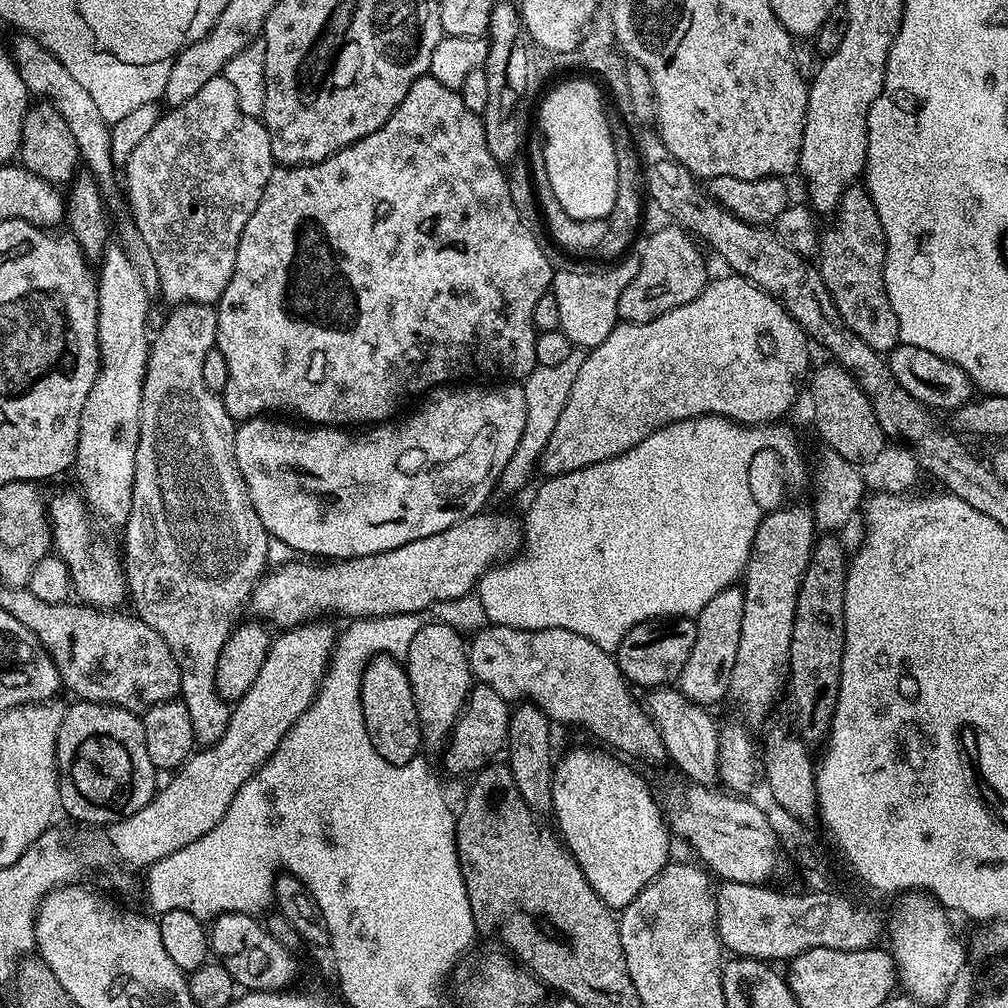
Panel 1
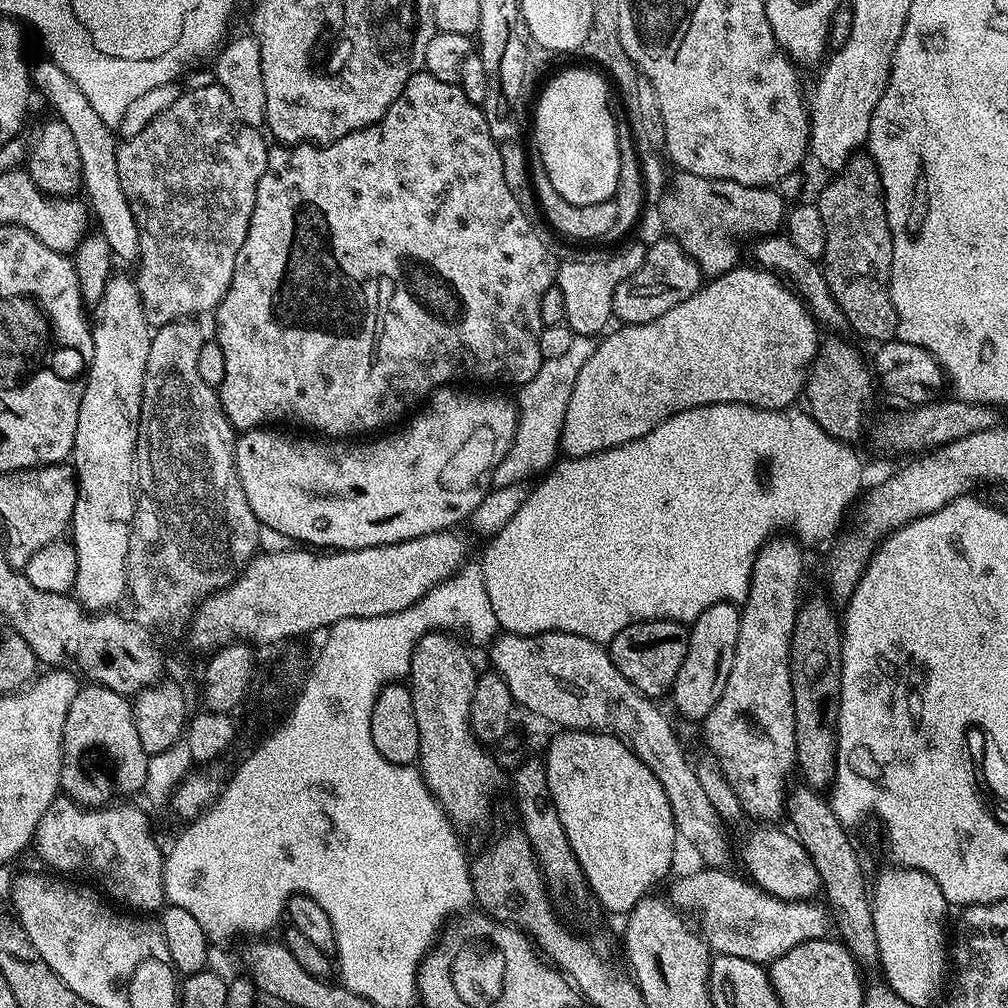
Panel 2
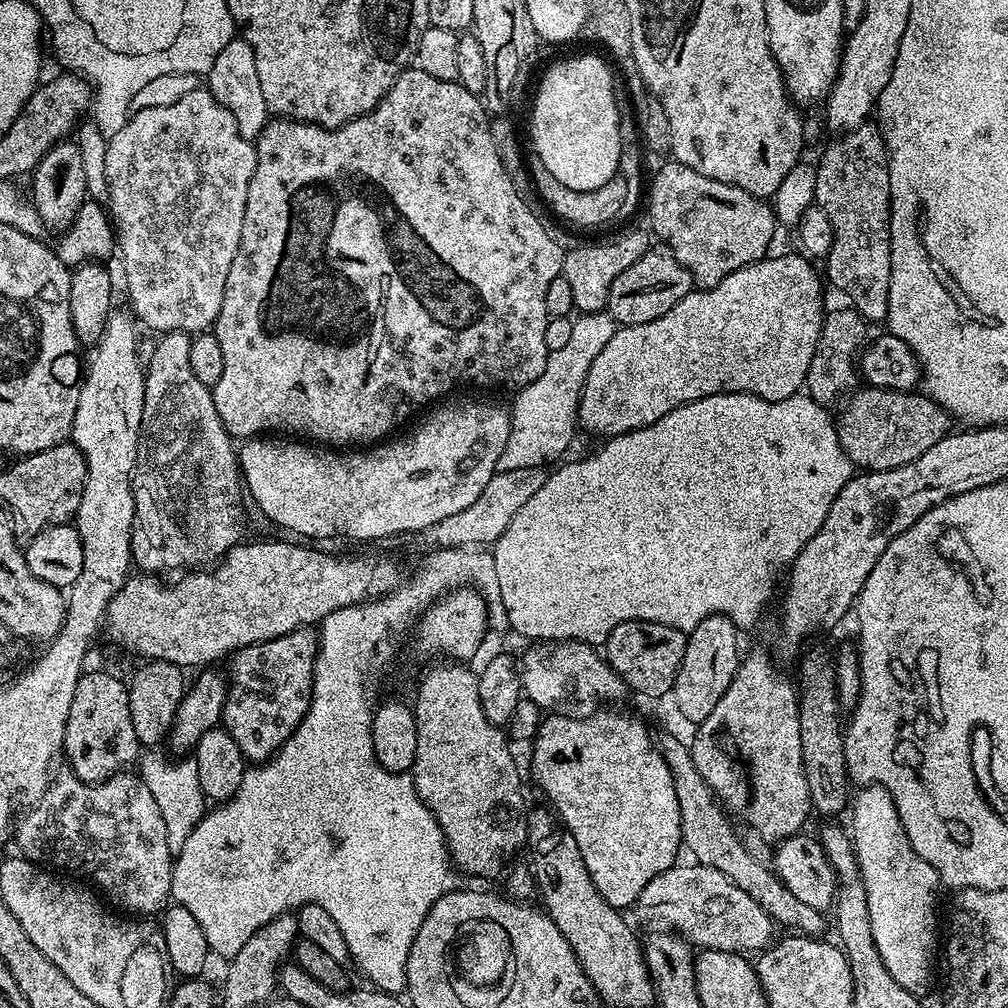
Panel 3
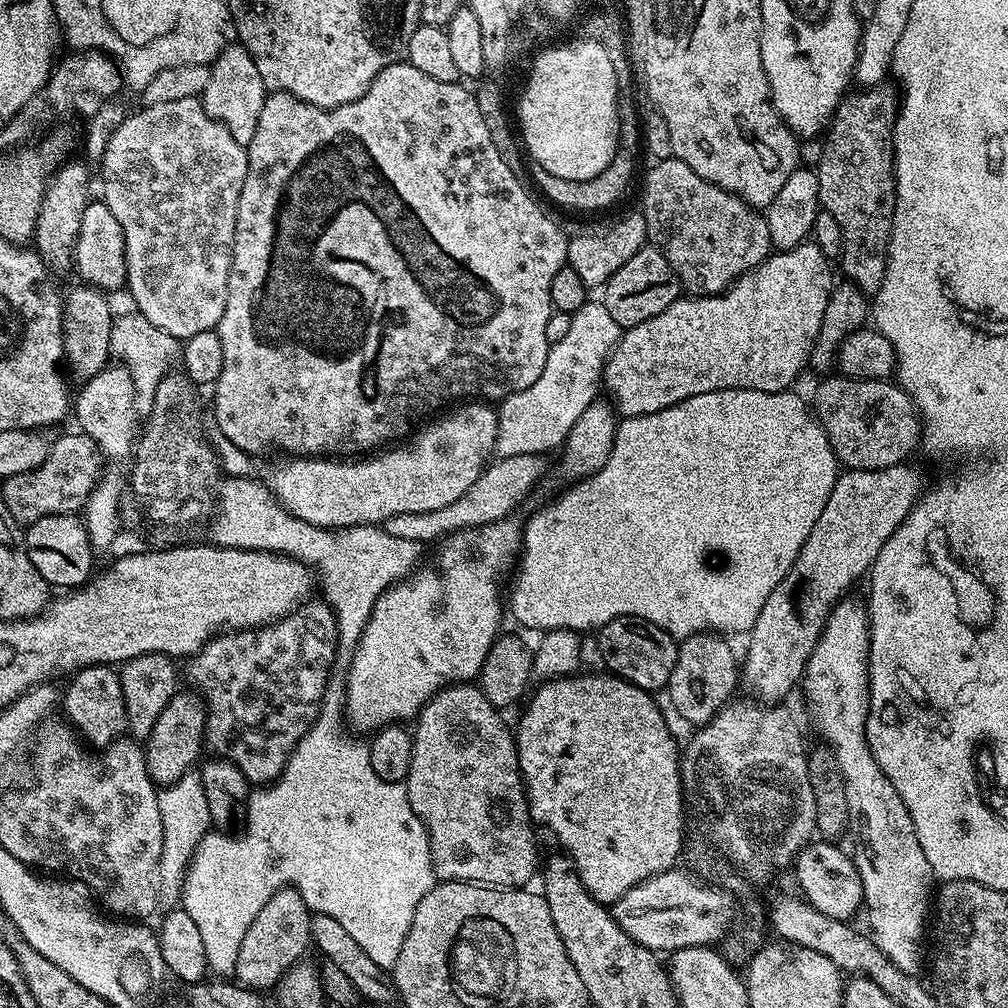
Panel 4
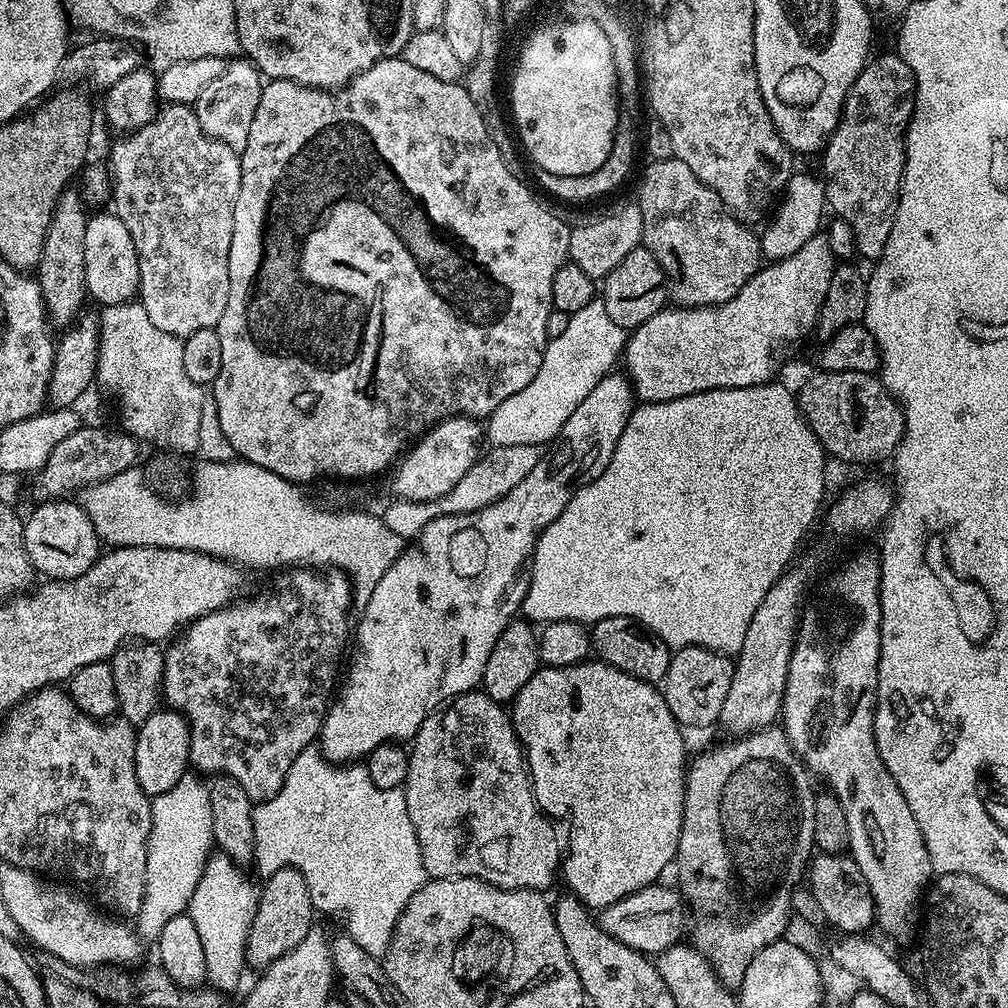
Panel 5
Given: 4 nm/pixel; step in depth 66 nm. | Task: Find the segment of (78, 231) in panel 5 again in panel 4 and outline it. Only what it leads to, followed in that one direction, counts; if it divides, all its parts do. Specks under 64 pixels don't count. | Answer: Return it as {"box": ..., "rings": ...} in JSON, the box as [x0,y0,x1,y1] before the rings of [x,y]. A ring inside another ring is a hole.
{"box":[34,158,90,274],"rings":[[[76,158],[61,164],[49,178],[46,194],[41,198],[42,210],[36,219],[34,248],[53,274],[71,273],[74,268],[72,250],[78,242],[78,230],[82,230],[82,214],[86,214],[86,206],[90,202],[87,168],[89,165],[84,164],[79,164]]]}

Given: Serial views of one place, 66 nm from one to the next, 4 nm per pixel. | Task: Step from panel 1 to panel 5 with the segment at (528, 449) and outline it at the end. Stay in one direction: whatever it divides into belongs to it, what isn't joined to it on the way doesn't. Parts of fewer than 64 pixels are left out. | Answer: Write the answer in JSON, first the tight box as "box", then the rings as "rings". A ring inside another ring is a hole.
{"box":[487,299,626,448],"rings":[[[594,299],[590,306],[582,306],[582,310],[571,313],[566,322],[566,331],[558,338],[549,340],[542,366],[538,366],[538,374],[534,374],[534,379],[523,390],[518,390],[518,394],[510,394],[510,398],[506,398],[506,402],[502,402],[502,406],[498,406],[498,410],[494,410],[491,416],[487,417],[487,443],[489,440],[489,445],[500,448],[531,444],[544,446],[555,440],[562,426],[566,426],[566,418],[570,418],[570,414],[574,414],[574,410],[582,406],[586,394],[590,394],[590,390],[594,390],[594,386],[598,386],[598,382],[602,382],[602,378],[609,375],[608,364],[614,363],[615,360],[617,363],[621,359],[625,343],[626,329],[618,326],[618,322],[614,322],[614,318],[606,314],[603,299]]]}

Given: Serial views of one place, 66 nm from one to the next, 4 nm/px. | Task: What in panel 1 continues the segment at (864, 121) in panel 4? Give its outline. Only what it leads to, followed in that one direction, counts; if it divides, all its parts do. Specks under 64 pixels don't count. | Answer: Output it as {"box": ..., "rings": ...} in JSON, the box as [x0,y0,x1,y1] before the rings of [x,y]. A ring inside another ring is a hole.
{"box":[818,186,900,354],"rings":[[[853,186],[844,191],[834,219],[836,224],[823,229],[820,241],[819,251],[822,255],[818,267],[822,282],[826,282],[826,290],[830,290],[830,298],[834,298],[834,306],[838,306],[838,314],[842,314],[846,326],[850,326],[850,330],[854,330],[854,334],[858,334],[858,338],[862,338],[862,342],[866,342],[874,351],[887,354],[900,343],[898,314],[894,314],[894,306],[890,306],[884,281],[884,258],[890,245],[884,241],[884,224],[878,218],[878,210],[874,210],[874,202],[868,197],[867,187]]]}

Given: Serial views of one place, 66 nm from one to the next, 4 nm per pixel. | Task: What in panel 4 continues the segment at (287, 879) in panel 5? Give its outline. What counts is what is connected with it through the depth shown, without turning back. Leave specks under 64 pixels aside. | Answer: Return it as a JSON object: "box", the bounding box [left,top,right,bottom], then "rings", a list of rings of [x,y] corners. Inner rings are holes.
{"box":[235,886,313,990],"rings":[[[291,886],[280,888],[272,895],[270,902],[258,910],[254,922],[246,930],[242,938],[242,946],[238,946],[235,979],[243,987],[253,990],[275,989],[281,977],[293,965],[305,959],[304,951],[312,944],[310,922],[313,913],[309,912],[302,894]]]}

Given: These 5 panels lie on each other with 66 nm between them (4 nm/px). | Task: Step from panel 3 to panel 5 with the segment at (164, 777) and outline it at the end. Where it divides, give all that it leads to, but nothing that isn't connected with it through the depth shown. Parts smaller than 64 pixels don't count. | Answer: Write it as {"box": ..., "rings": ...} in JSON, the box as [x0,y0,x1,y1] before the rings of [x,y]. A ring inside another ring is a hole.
{"box":[136,774,214,941],"rings":[[[185,774],[178,786],[166,790],[166,794],[158,794],[152,800],[151,832],[147,840],[146,890],[136,917],[137,935],[145,941],[159,939],[162,926],[166,926],[170,918],[187,913],[188,903],[202,878],[208,857],[214,852],[209,785],[195,778],[200,779]]]}

